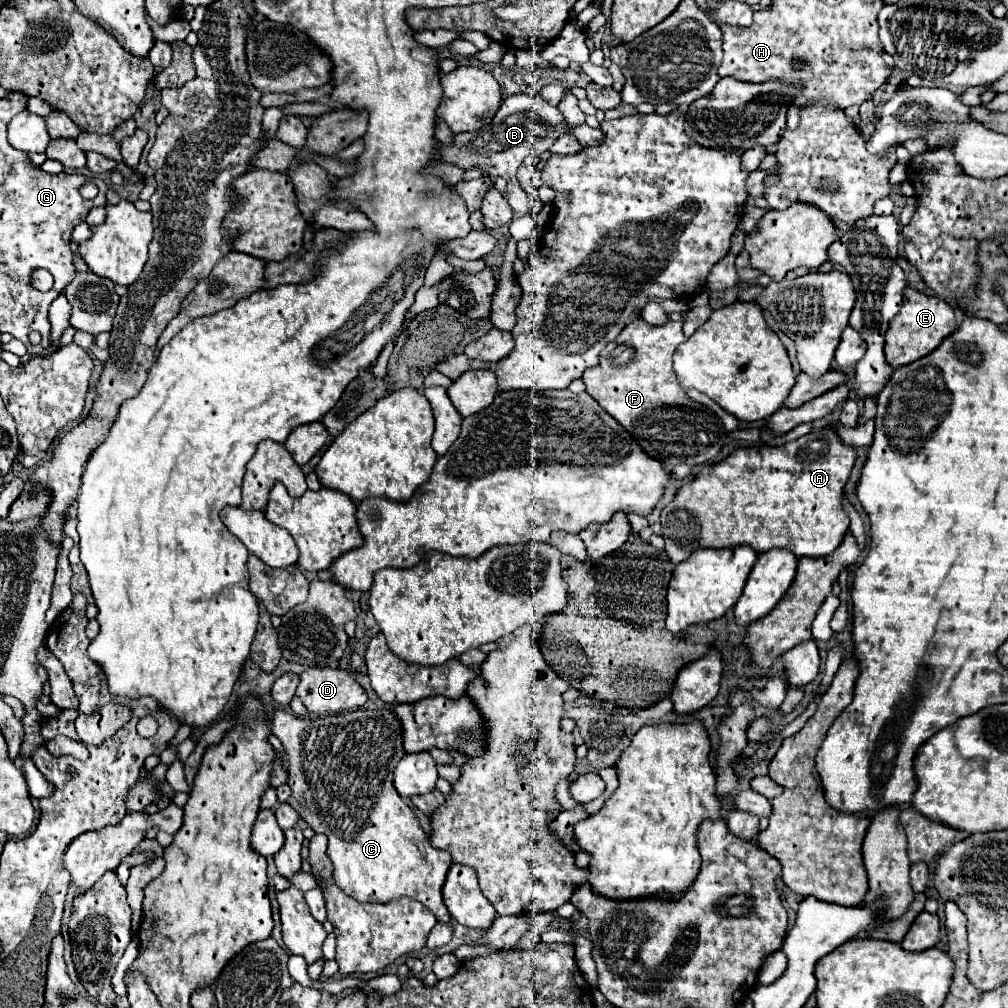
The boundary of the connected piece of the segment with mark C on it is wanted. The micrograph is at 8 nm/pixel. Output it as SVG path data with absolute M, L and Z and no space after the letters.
M358 709L358 711L352 711L352 713L340 713L340 715L330 715L330 717L294 717L292 713L286 713L286 711L276 711L274 713L274 719L272 719L272 733L282 741L284 749L288 751L290 755L290 771L288 771L288 785L292 787L292 795L288 799L288 803L296 805L296 809L300 811L300 817L316 831L316 833L324 833L328 837L328 855L334 863L334 879L338 883L340 889L344 889L348 895L352 895L354 899L358 901L390 901L390 899L396 899L396 897L412 897L416 901L420 901L422 905L426 905L436 917L438 921L450 921L450 913L446 909L446 905L442 903L442 885L444 885L444 879L446 879L446 873L452 865L452 857L450 853L446 851L438 851L430 845L430 839L426 837L424 829L420 827L420 821L418 817L414 815L414 811L402 801L402 797L398 795L398 791L394 789L394 765L398 765L398 761L406 755L404 751L404 745L402 745L402 725L396 717L396 713L392 709Z

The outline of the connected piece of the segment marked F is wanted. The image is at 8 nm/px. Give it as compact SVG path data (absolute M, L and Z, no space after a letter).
M636 319L632 321L626 329L622 329L622 333L610 341L604 351L600 353L600 363L594 369L586 369L582 379L586 383L586 391L618 421L626 427L626 431L642 445L642 449L660 459L660 461L668 461L668 459L680 459L682 463L688 465L698 465L698 463L706 463L712 461L722 445L724 445L724 437L726 437L726 429L722 425L722 421L704 405L692 401L686 391L678 385L674 367L672 367L672 355L676 351L676 347L684 341L684 333L682 333L682 323L680 321L668 321L664 325L648 325L644 319Z

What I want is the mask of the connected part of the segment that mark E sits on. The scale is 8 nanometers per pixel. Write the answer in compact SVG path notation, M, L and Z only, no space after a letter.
M904 289L904 303L900 313L890 321L886 331L886 361L896 369L900 365L908 365L930 351L934 351L944 337L948 337L956 329L956 315L954 307L938 297L928 297L916 289Z

